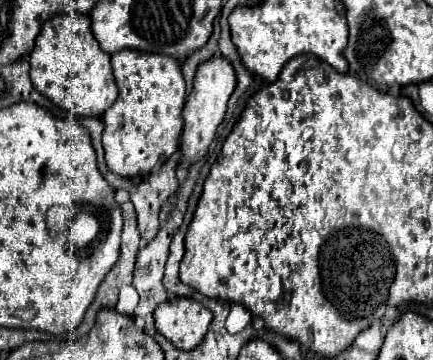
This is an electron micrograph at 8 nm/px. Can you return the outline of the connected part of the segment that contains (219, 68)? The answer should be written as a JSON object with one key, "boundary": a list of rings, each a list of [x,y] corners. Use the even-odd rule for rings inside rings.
{"boundary":[[[210,59],[198,67],[198,73],[194,79],[194,89],[188,95],[184,109],[182,109],[184,131],[182,131],[182,145],[180,145],[180,163],[190,167],[208,153],[214,133],[224,119],[228,99],[230,99],[234,87],[236,87],[236,75],[234,75],[232,65],[228,65],[226,59]]]}

